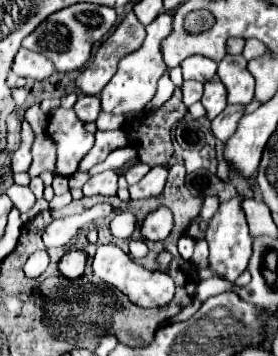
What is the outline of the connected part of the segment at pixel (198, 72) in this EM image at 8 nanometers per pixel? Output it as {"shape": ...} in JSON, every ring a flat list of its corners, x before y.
{"shape":[[193,55,193,57,185,59,181,63,181,67,183,67,183,79,195,79,201,83,211,81,217,73,217,63,213,59,201,57,201,55]]}

